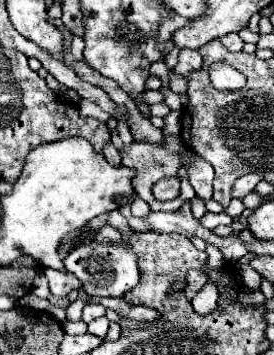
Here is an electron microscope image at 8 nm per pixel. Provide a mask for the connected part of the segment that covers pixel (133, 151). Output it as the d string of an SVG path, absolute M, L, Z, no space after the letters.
M180 135L168 136L168 142L164 146L157 146L153 144L139 144L139 142L133 142L129 146L125 146L121 150L121 158L123 158L123 166L129 166L131 170L135 170L135 176L133 176L133 190L139 194L139 198L143 198L151 210L157 210L157 212L175 212L183 206L185 200L181 198L175 198L175 200L169 200L169 202L159 202L155 200L151 188L157 180L165 178L167 172L179 172L179 168L182 166L182 160L179 154L185 151L185 146L181 140Z

